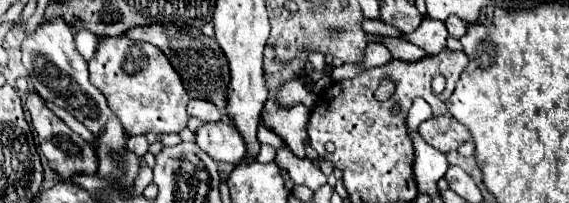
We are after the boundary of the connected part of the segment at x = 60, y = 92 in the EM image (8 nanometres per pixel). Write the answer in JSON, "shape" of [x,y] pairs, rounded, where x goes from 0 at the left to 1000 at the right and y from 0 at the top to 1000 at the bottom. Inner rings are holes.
{"shape":[[[91,89],[70,108],[60,148],[46,158],[46,197],[39,207],[39,305],[53,355],[53,404],[60,443],[84,502],[127,552],[148,621],[155,621],[172,680],[172,867],[197,877],[197,897],[211,916],[232,916],[243,837],[246,778],[221,739],[221,660],[211,621],[211,591],[190,542],[183,463],[158,414],[155,394],[155,315],[141,266],[134,266],[130,158],[112,108],[112,89]]]}

